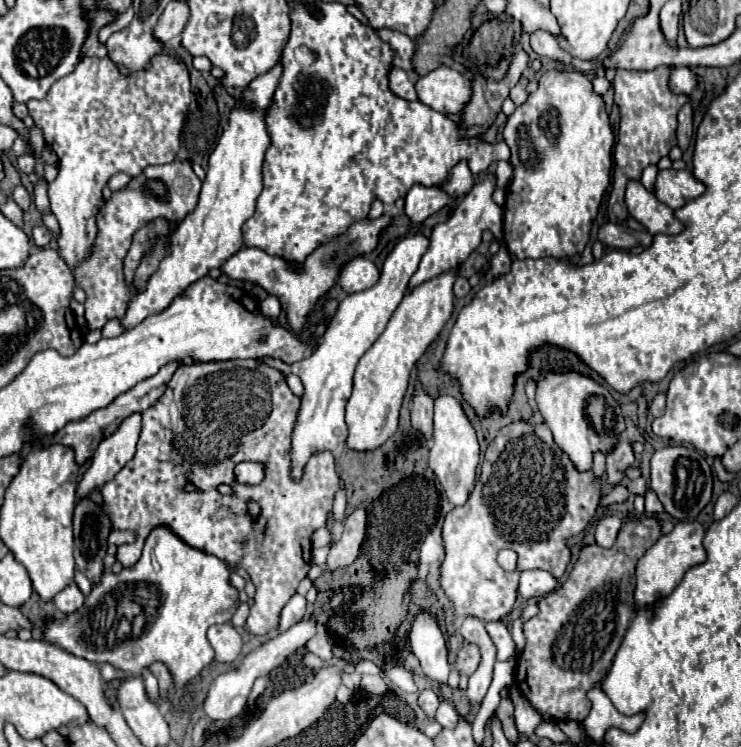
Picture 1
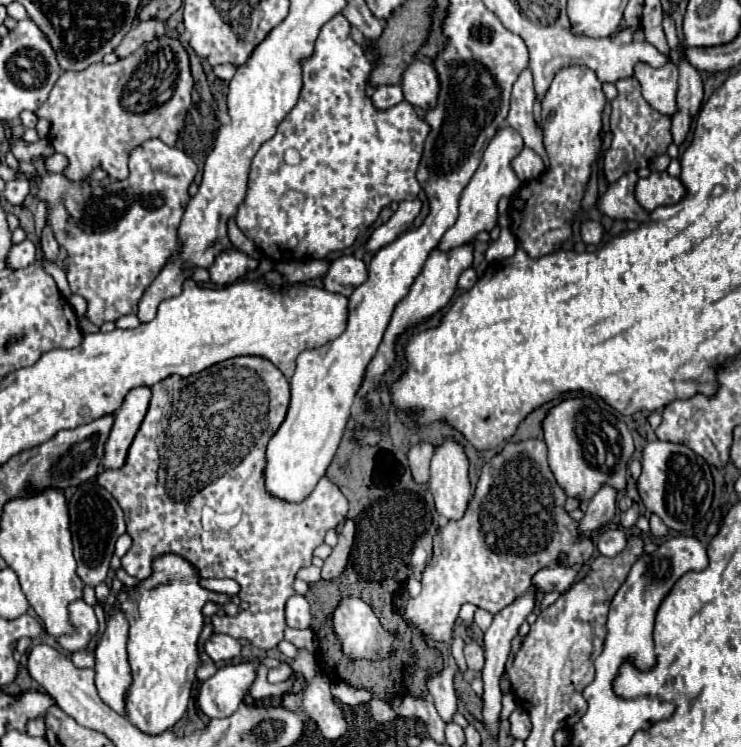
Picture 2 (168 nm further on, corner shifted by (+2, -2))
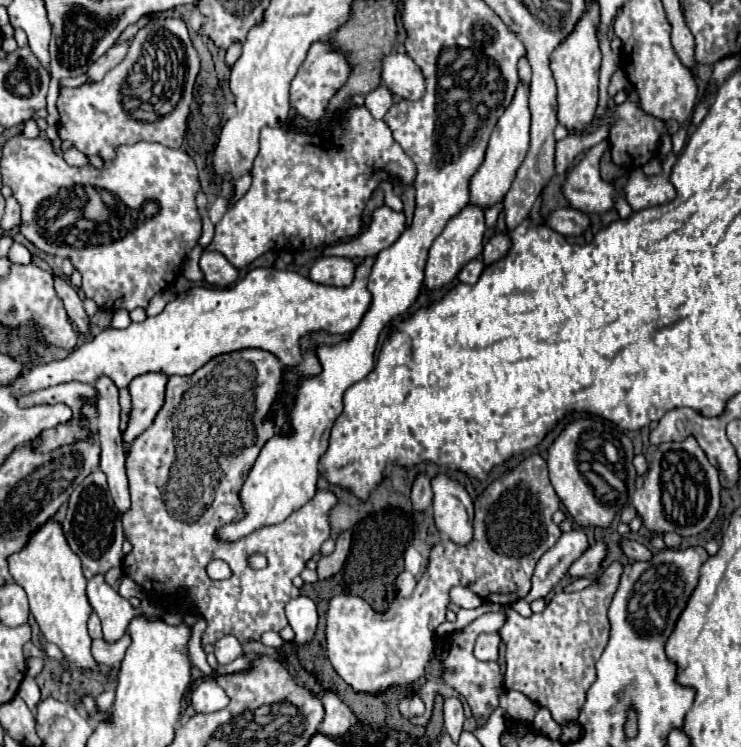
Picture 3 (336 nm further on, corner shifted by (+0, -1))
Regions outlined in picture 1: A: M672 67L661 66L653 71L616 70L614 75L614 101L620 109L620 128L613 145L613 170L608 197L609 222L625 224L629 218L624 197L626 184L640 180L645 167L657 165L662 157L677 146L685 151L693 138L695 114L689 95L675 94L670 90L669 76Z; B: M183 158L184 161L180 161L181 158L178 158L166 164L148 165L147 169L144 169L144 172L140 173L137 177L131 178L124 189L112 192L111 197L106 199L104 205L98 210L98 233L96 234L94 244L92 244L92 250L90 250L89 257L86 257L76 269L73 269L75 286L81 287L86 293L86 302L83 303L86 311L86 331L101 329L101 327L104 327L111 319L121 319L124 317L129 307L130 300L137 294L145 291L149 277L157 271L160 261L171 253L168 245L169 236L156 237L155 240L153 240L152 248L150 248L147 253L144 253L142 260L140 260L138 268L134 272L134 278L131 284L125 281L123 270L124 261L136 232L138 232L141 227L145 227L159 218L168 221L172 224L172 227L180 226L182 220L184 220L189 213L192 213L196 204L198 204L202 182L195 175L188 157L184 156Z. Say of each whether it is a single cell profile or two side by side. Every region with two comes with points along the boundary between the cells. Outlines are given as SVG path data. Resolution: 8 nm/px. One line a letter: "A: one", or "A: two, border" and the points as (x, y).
A: two, border (689, 100), (677, 111), (675, 130), (677, 145)
B: one

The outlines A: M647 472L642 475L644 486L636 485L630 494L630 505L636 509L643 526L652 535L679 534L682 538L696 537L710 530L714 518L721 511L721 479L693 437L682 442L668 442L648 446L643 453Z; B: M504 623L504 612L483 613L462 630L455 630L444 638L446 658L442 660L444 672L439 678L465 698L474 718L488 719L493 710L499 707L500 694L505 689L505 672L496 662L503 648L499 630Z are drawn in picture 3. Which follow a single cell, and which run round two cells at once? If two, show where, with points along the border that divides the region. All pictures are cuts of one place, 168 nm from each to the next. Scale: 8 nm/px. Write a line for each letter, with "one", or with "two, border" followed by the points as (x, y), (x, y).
A: one
B: two, border (498, 631), (483, 632), (475, 640), (473, 647), (473, 654), (477, 658), (495, 661)

